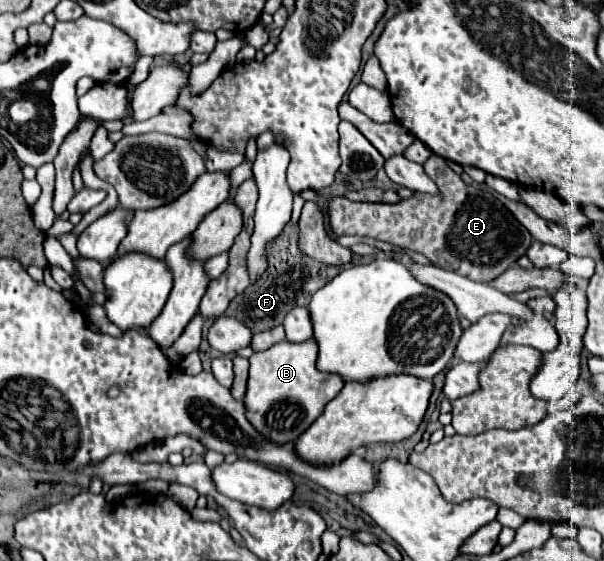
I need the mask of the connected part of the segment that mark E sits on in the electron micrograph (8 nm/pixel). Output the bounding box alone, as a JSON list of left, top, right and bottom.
[328,154,532,282]

